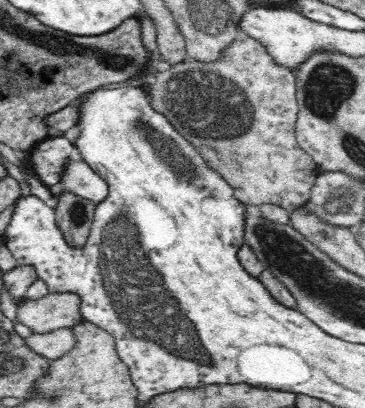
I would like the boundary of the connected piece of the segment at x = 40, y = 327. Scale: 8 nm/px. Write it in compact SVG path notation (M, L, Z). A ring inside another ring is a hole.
M49 293L43 298L17 303L17 322L29 327L32 334L47 334L83 323L79 312L81 299L71 293Z

